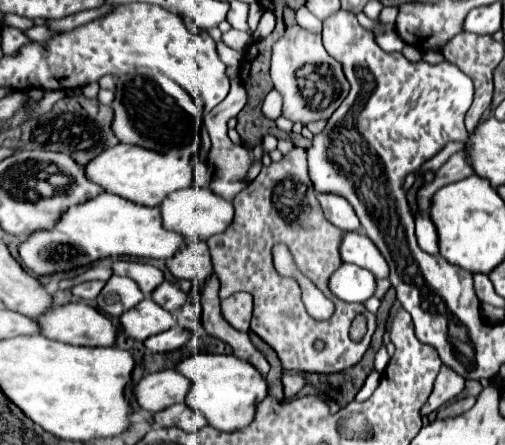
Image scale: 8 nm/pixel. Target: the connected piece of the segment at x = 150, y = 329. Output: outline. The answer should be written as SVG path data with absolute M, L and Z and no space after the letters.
M144 298L140 304L136 304L136 308L122 312L122 316L118 318L118 324L128 338L142 342L148 336L154 336L172 328L176 320L170 312L156 306L150 298Z

